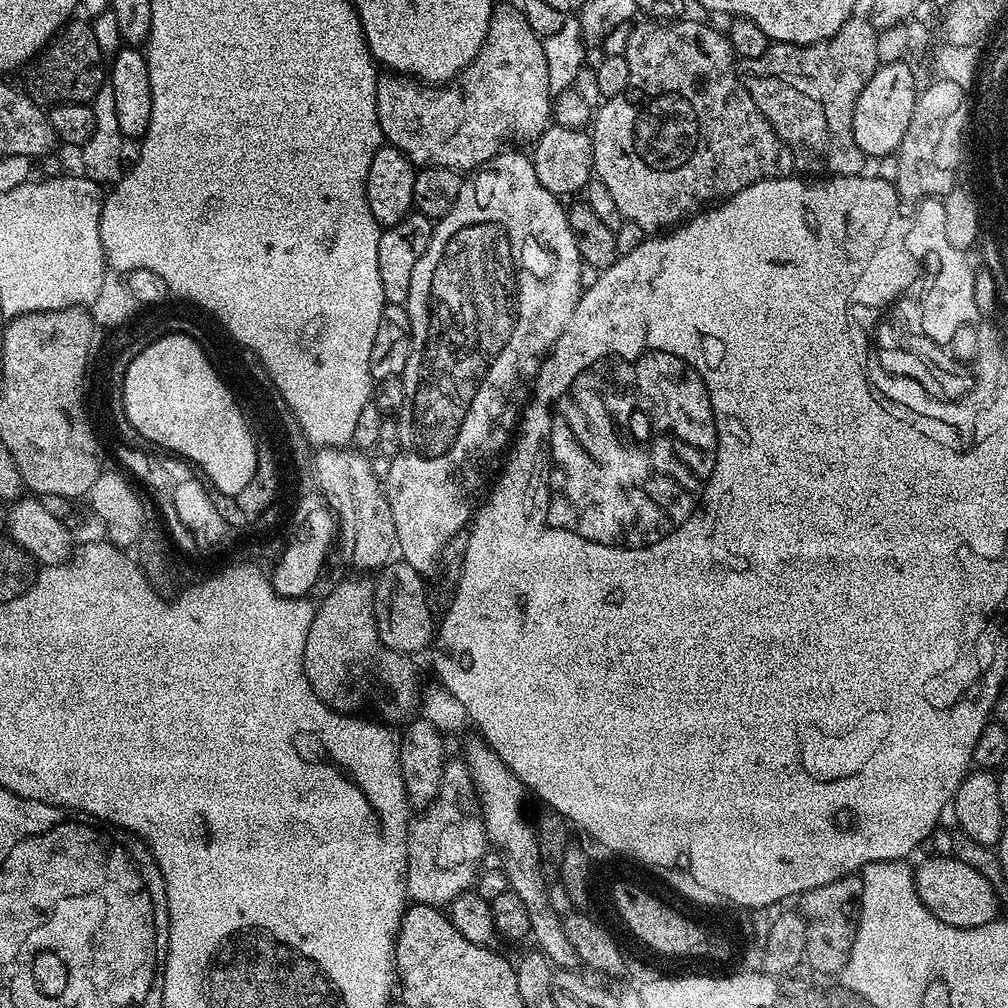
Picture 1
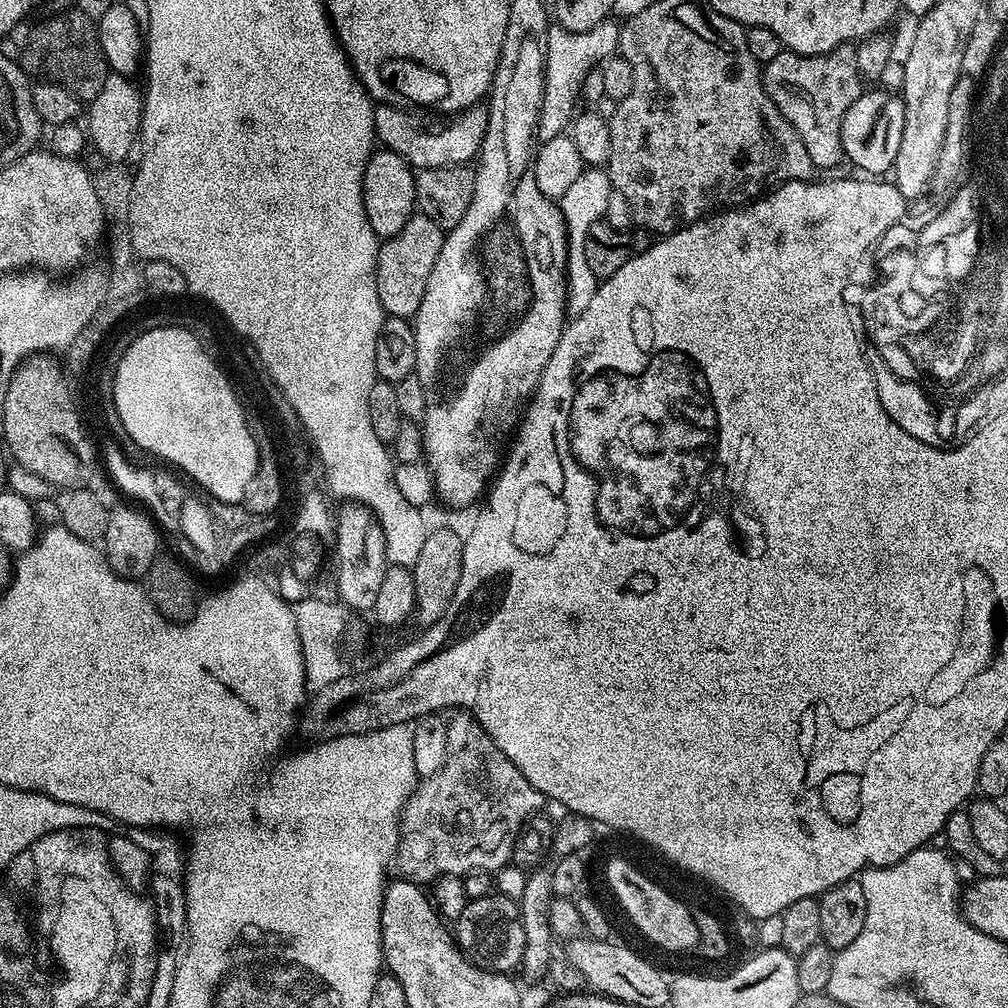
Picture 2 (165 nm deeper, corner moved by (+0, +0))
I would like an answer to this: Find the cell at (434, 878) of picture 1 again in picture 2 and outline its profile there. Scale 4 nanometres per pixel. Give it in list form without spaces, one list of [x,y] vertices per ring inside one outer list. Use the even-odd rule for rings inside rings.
[[[446,752],[442,770],[423,777],[413,787],[400,813],[399,875],[413,884],[428,886],[442,876],[463,878],[469,872],[499,872],[509,863],[516,835],[525,827],[523,822],[518,822],[520,814],[531,821],[535,812],[546,804],[546,797],[529,780],[516,778],[516,788],[508,788],[512,800],[506,802],[506,808],[516,810],[516,822],[494,822],[486,800],[480,800],[478,780],[474,780],[474,774],[464,772],[454,754],[460,752]],[[514,794],[518,796],[516,800]]]

